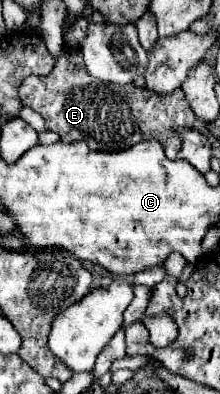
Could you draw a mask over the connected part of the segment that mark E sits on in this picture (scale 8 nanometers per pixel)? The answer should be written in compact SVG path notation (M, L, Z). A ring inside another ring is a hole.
M65 48L65 54L57 58L55 68L47 76L33 76L25 78L21 88L19 88L19 98L23 100L23 106L33 108L45 118L47 130L53 130L61 136L63 142L75 142L75 140L85 140L87 146L93 150L107 150L107 152L117 152L135 146L141 140L157 140L163 144L165 154L175 160L179 150L181 150L181 138L179 138L179 128L193 126L195 114L185 102L185 96L181 90L175 90L173 94L157 94L145 86L115 86L109 82L99 82L91 78L83 66L83 56L77 48Z

